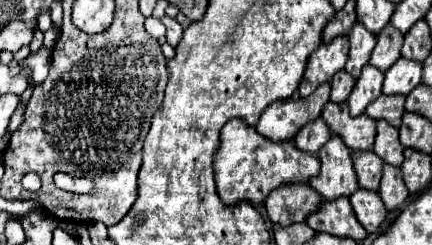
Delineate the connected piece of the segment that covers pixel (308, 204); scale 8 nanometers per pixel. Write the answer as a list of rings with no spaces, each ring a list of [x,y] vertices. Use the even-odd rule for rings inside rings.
[[[306,183],[280,185],[270,193],[264,205],[268,219],[274,225],[288,227],[294,223],[304,223],[306,217],[322,205],[322,197]]]

